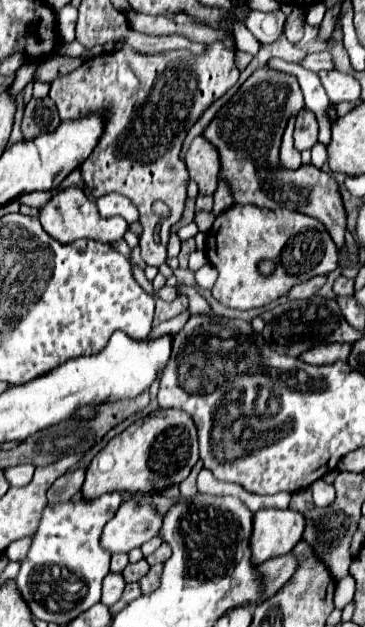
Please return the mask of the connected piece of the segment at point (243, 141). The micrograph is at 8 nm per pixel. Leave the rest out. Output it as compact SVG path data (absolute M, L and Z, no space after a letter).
M260 66L218 110L204 130L204 138L208 138L208 142L218 150L220 178L228 184L236 204L254 204L268 210L290 208L312 216L328 228L336 246L342 248L346 234L346 212L332 174L314 166L286 170L278 160L286 122L290 116L298 116L304 108L302 90L296 76L284 74L270 66Z

